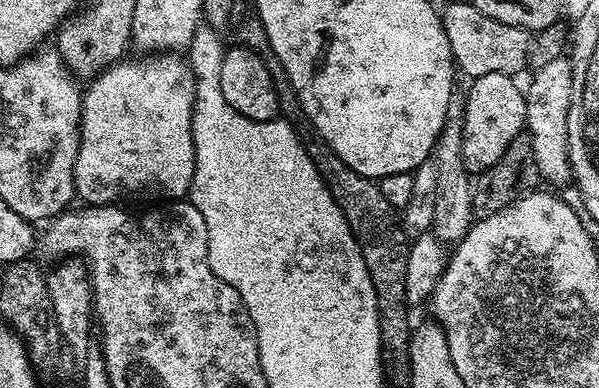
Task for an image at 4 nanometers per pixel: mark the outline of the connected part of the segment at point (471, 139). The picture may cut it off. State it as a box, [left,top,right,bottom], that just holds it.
[461,72,527,174]

